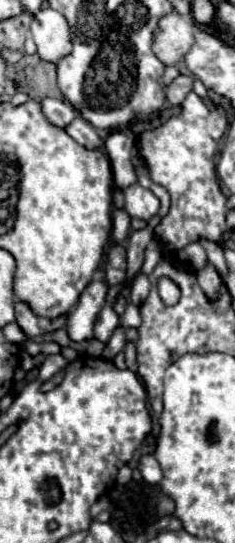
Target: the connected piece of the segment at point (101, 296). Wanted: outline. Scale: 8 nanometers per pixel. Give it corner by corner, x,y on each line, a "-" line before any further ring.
97,279
89,281
89,285
83,289
77,309
69,313
69,321
67,321
67,333
73,341
81,343
93,339
93,323
97,313
107,301
107,289
109,285

